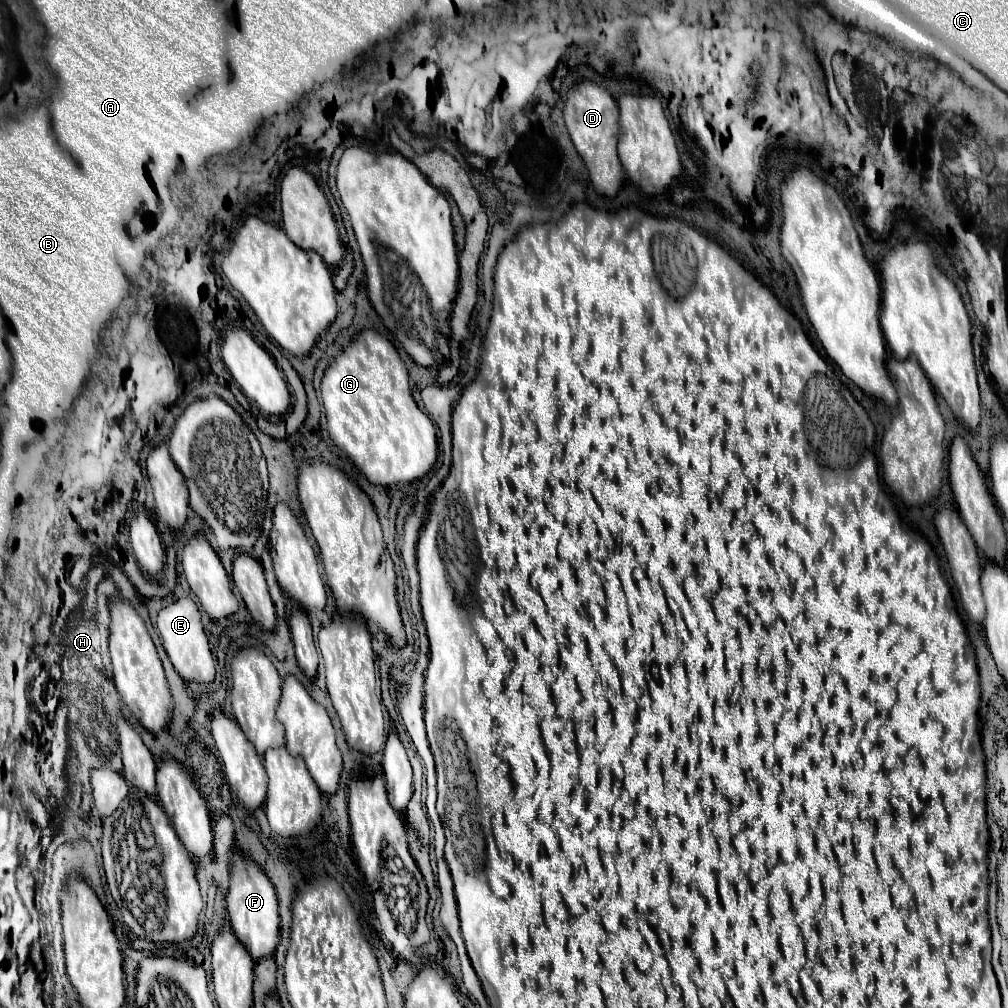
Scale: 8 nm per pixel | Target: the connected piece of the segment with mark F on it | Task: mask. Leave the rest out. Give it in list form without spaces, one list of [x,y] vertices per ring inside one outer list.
[[[241,854],[233,856],[231,886],[227,894],[227,912],[229,912],[233,934],[237,936],[237,940],[241,940],[241,944],[245,944],[247,952],[255,960],[275,952],[279,944],[279,908],[277,908],[275,888],[265,876],[265,872],[255,862],[243,858]]]

